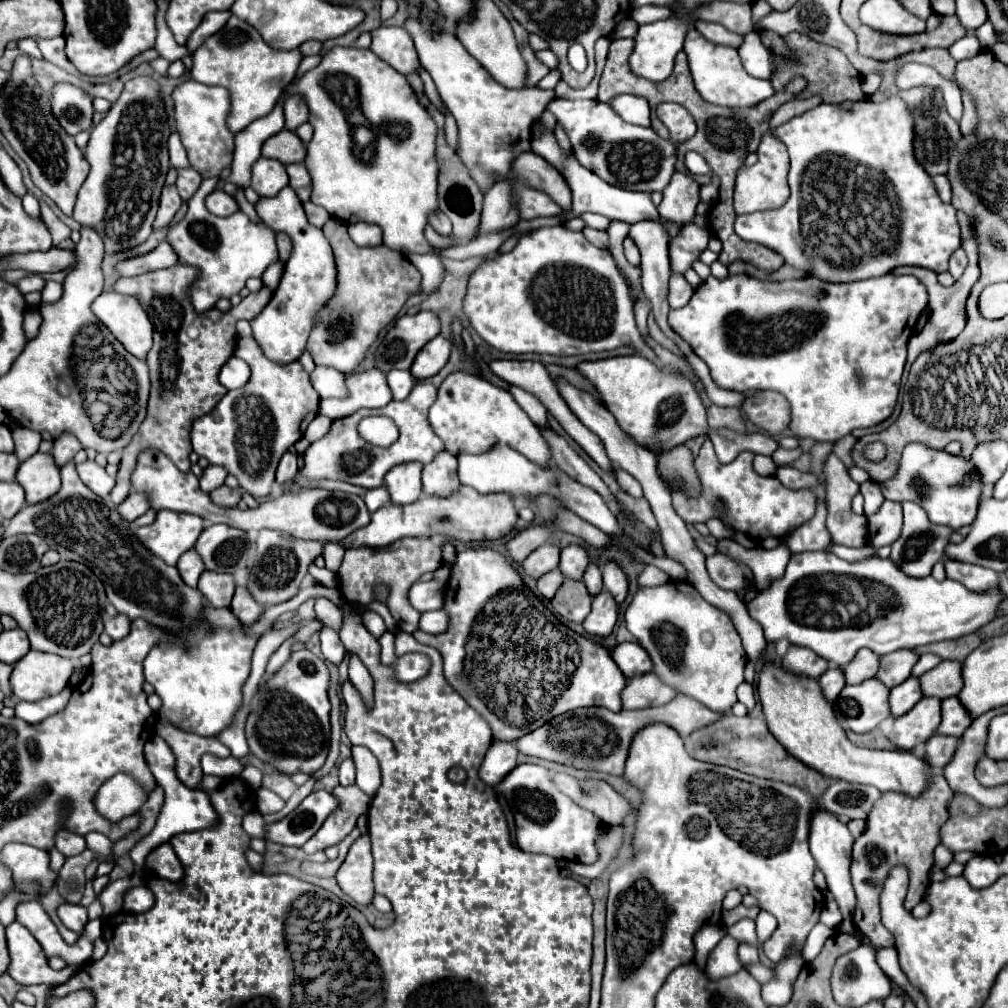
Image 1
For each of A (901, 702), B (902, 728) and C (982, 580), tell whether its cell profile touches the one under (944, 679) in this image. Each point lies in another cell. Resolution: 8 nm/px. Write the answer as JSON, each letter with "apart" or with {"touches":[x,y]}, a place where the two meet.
{"A":{"touches":[920,687]},"B":{"touches":[932,696]},"C":"apart"}

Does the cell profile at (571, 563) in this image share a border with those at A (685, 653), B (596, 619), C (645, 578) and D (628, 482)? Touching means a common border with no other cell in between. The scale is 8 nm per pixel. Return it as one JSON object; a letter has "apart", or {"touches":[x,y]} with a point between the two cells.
{"A":"apart","B":"apart","C":"apart","D":"apart"}

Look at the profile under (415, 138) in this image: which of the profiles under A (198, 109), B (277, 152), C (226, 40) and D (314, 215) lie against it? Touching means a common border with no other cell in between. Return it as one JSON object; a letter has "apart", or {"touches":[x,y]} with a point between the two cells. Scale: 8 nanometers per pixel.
{"A":{"touches":[233,150]},"B":{"touches":[268,138]},"C":{"touches":[265,114]},"D":{"touches":[321,207]}}

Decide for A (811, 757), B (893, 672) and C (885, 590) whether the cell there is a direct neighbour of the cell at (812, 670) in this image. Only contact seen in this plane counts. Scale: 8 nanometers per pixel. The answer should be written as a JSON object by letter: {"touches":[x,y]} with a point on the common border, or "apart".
{"A":{"touches":[796,674]},"B":"apart","C":{"touches":[813,651]}}

